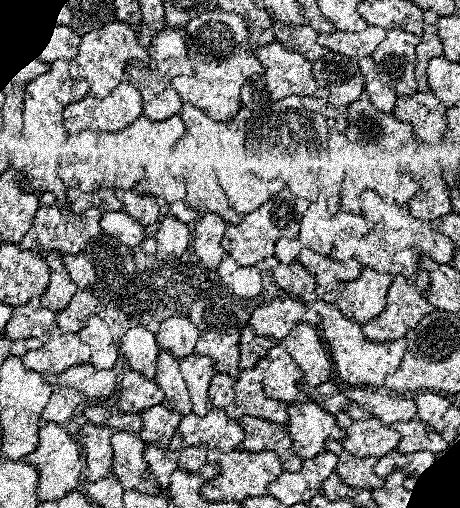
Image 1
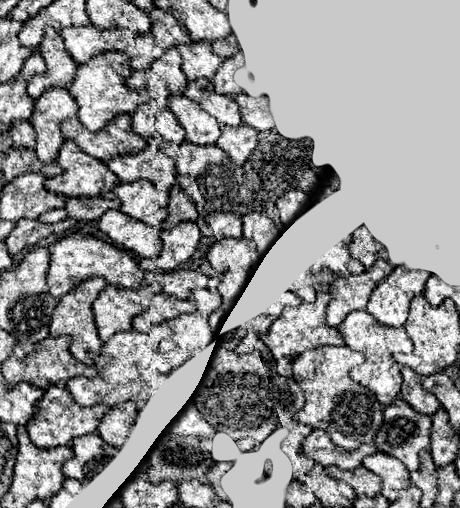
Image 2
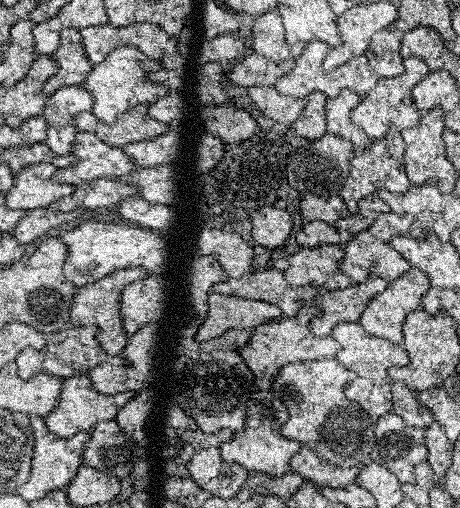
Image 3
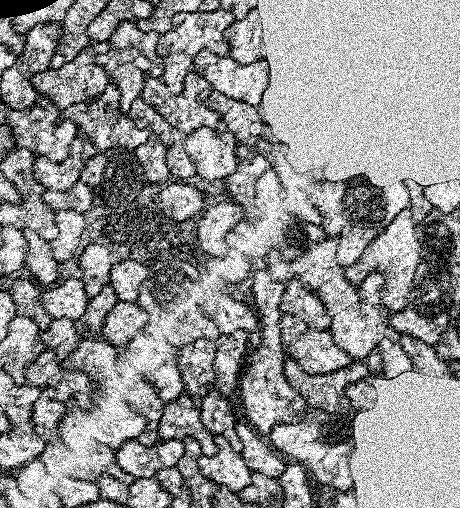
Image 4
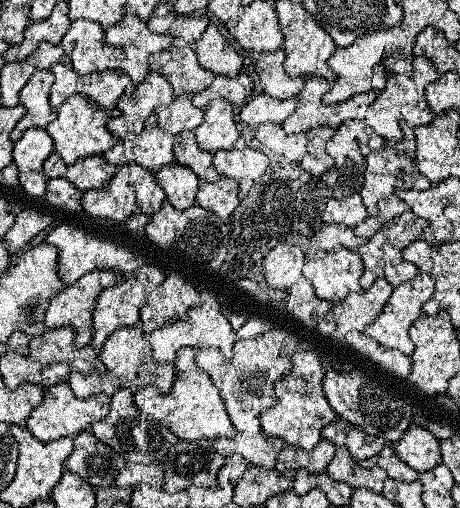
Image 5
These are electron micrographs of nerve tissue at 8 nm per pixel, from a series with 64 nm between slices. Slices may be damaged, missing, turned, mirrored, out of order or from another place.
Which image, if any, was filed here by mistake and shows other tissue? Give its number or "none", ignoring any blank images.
none

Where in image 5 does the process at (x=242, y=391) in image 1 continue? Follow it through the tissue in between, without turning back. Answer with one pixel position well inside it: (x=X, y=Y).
(x=117, y=202)

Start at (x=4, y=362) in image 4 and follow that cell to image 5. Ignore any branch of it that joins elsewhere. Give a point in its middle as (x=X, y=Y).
(x=179, y=63)

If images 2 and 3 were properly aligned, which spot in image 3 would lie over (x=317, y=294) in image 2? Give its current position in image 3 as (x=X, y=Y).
(x=298, y=304)

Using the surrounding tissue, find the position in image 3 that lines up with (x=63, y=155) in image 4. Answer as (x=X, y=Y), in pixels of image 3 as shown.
(x=355, y=123)

